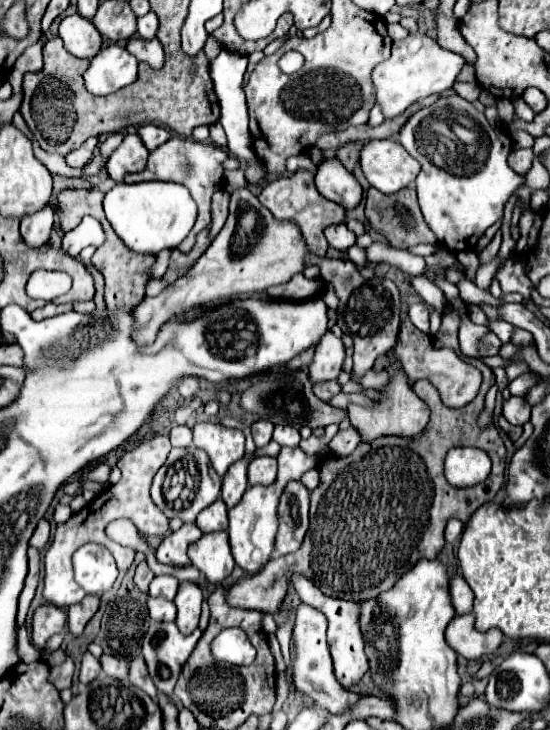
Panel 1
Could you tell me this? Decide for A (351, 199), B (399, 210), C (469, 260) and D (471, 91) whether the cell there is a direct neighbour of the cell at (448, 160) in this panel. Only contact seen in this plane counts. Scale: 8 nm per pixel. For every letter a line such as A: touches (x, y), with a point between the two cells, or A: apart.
A: apart
B: touches (423, 215)
C: touches (464, 250)
D: touches (464, 98)

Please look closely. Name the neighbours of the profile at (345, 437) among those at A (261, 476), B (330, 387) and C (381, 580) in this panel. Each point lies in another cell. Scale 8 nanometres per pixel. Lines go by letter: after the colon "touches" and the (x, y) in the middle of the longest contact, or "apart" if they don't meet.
A: apart
B: apart
C: touches (348, 454)

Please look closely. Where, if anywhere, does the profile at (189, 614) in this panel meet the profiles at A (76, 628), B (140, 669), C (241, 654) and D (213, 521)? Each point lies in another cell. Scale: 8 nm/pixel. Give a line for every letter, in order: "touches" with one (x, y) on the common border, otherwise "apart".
A: apart
B: apart
C: apart
D: apart

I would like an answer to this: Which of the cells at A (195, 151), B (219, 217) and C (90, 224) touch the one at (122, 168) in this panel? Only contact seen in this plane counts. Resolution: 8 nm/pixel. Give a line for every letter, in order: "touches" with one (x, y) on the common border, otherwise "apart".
A: touches (140, 170)
B: apart
C: apart

